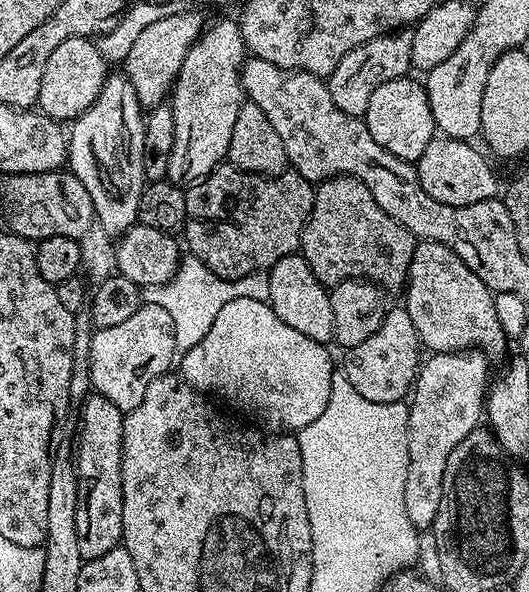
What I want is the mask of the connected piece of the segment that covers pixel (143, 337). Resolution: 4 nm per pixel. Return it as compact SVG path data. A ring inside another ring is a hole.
M144 303L130 318L124 319L124 323L95 329L90 348L90 383L93 392L104 395L108 403L114 403L125 415L140 407L144 391L169 370L166 368L173 361L175 364L172 319L164 307Z

